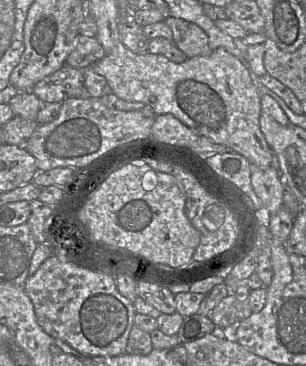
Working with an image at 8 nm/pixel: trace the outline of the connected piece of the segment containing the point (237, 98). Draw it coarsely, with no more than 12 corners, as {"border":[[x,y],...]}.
{"border":[[119,42],[90,65],[172,114],[267,168],[260,93],[224,48],[175,63]]}

